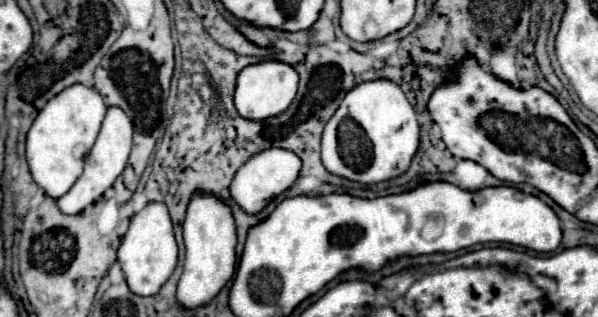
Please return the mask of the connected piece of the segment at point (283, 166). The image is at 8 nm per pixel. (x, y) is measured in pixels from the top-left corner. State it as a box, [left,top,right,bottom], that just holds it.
[231,148,301,214]

